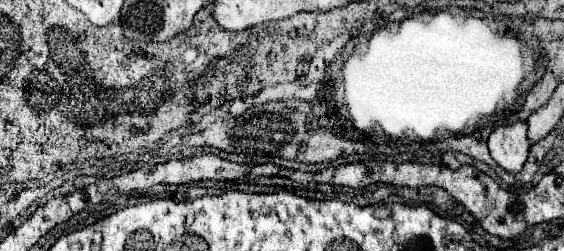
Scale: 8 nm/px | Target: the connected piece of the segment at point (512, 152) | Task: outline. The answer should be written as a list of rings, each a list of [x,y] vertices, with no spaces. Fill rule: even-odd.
[[[515,121],[511,125],[497,125],[489,135],[491,157],[509,173],[519,173],[529,155],[527,123]]]

